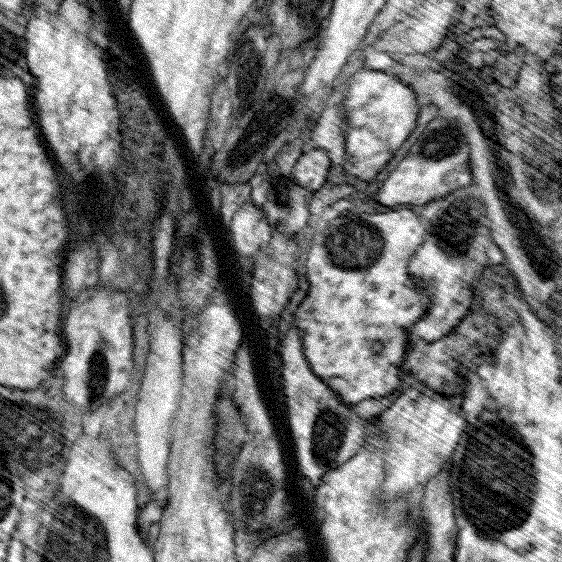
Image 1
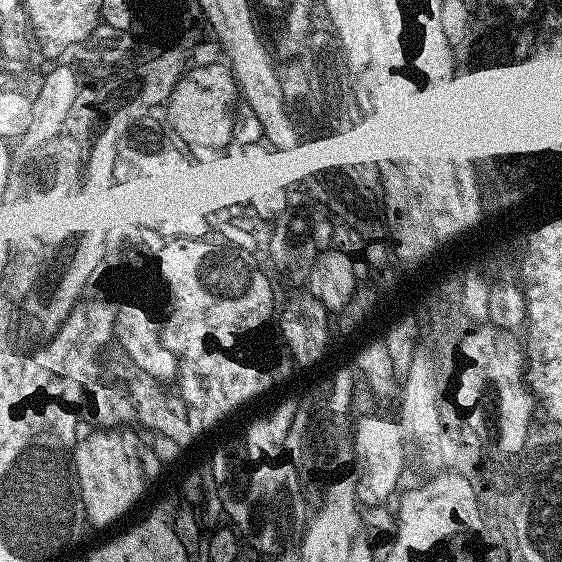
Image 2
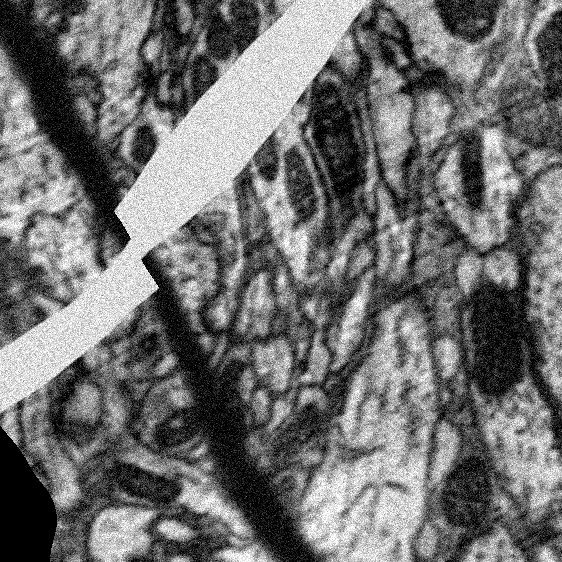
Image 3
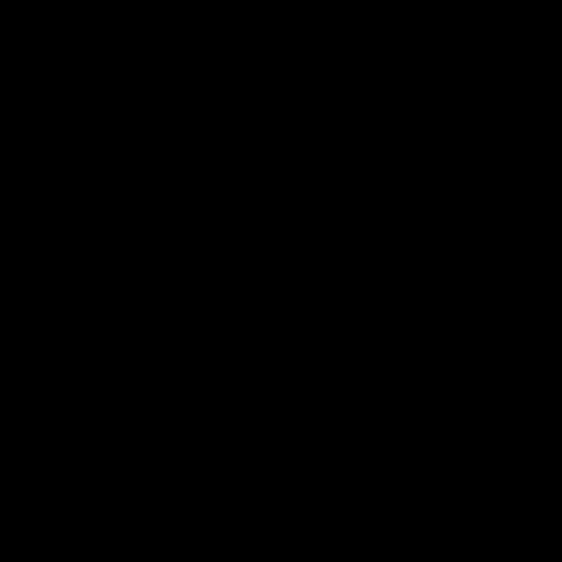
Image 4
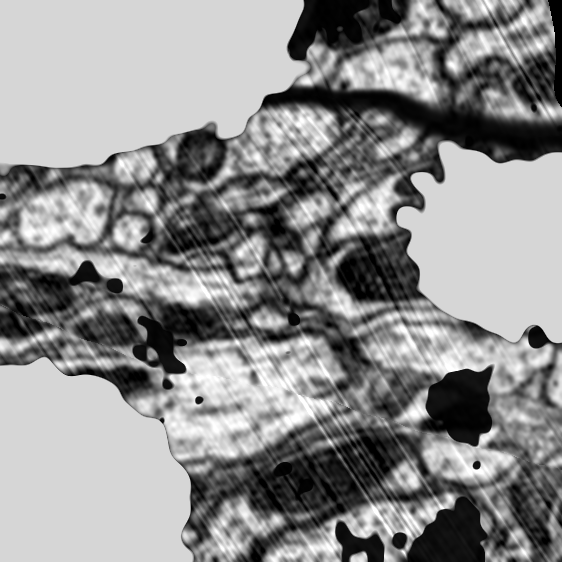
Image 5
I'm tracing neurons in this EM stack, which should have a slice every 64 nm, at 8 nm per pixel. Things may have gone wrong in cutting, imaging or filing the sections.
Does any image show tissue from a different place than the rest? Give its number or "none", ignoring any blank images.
none

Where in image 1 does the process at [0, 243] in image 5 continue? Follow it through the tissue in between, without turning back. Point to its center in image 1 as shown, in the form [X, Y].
[381, 62]

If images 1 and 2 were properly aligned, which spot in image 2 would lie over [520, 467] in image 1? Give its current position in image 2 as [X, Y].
[14, 493]

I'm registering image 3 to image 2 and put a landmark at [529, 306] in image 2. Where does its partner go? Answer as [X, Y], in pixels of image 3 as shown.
[527, 280]

